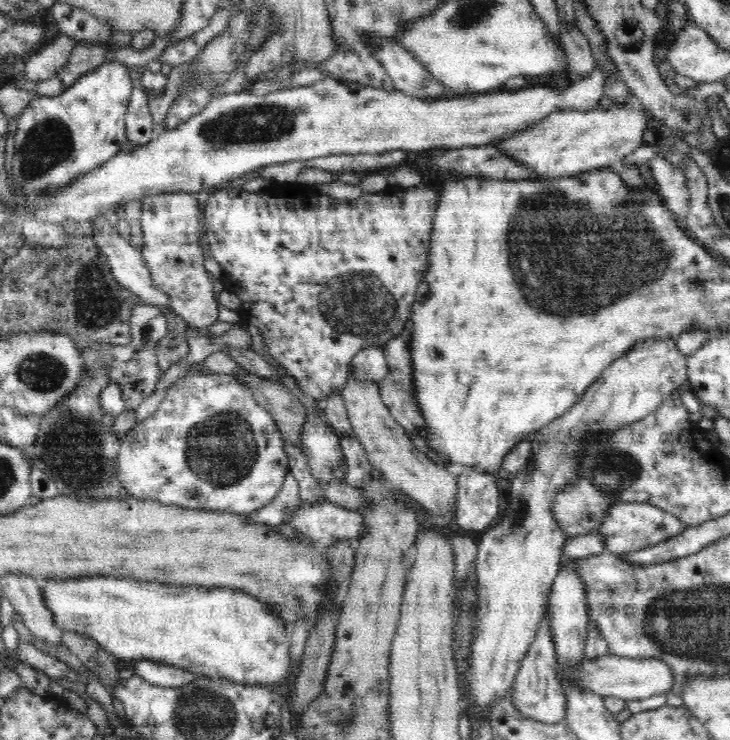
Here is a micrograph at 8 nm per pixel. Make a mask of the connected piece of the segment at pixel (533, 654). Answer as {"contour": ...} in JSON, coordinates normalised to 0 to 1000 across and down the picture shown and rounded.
{"contour":[[[747,828],[742,841],[740,841],[740,849],[732,859],[732,868],[726,870],[723,881],[718,884],[718,889],[712,895],[712,903],[705,914],[697,943],[704,958],[718,969],[736,976],[762,978],[775,969],[777,943],[768,918],[763,915],[764,892],[753,850],[749,828]]]}

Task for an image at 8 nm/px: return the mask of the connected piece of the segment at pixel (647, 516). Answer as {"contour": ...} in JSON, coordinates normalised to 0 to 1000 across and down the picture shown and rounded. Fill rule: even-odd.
{"contour":[[[855,678],[845,680],[833,688],[830,697],[827,697],[827,705],[822,708],[822,714],[815,719],[827,726],[830,743],[848,750],[851,746],[868,746],[910,732],[915,727],[923,727],[923,724],[934,722],[941,712],[925,697],[896,685],[893,681]]]}

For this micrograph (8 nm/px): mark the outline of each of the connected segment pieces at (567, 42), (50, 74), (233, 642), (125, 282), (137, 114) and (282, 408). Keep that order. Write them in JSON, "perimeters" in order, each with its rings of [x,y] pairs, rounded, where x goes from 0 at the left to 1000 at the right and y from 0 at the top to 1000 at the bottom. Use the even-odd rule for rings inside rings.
{"perimeters":[[[[768,30],[767,58],[777,72],[778,95],[785,104],[800,104],[814,95],[816,82],[805,53],[795,43],[790,32],[786,39],[775,39]]],[[[90,46],[74,50],[71,58],[63,59],[30,86],[33,92],[30,103],[44,111],[74,105],[77,99],[95,82],[103,59],[104,55]]],[[[115,778],[115,781],[63,781],[53,784],[58,799],[60,799],[60,815],[66,818],[66,823],[71,826],[71,832],[77,839],[77,845],[85,853],[104,853],[118,861],[129,864],[140,877],[148,880],[156,891],[168,892],[205,892],[215,896],[227,896],[233,900],[244,901],[258,908],[264,908],[282,915],[312,918],[330,926],[358,926],[374,924],[378,931],[392,927],[393,916],[404,914],[407,903],[397,903],[397,861],[396,850],[389,845],[386,835],[381,834],[367,816],[323,796],[312,796],[304,793],[270,793],[249,792],[237,789],[222,789],[214,785],[188,785],[186,782],[170,781],[168,778]]],[[[136,289],[129,295],[129,327],[133,330],[138,342],[147,349],[156,377],[175,391],[178,397],[189,400],[196,411],[208,412],[219,419],[225,419],[225,415],[233,416],[232,401],[210,386],[205,365],[201,362],[200,354],[196,351],[193,339],[186,338],[186,335],[184,335],[184,332],[175,326],[175,322],[164,319],[159,308],[148,303],[148,299],[145,299],[141,289]]],[[[184,115],[171,157],[171,182],[182,195],[199,196],[215,185],[216,170],[208,164],[203,147],[203,123],[193,115]]],[[[337,500],[322,503],[321,509],[337,518],[337,523],[348,531],[348,539],[370,557],[390,595],[411,604],[411,586],[421,559],[412,541],[386,518],[359,511]]]]}

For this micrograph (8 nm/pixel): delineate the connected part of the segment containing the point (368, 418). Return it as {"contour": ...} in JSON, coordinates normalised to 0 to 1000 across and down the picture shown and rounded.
{"contour":[[[478,500],[474,519],[467,527],[470,542],[485,582],[485,589],[501,607],[510,632],[519,635],[533,658],[551,662],[567,678],[595,696],[610,696],[626,684],[627,636],[595,626],[584,612],[573,609],[567,596],[551,574],[536,561],[525,545],[515,516],[490,514]]]}

